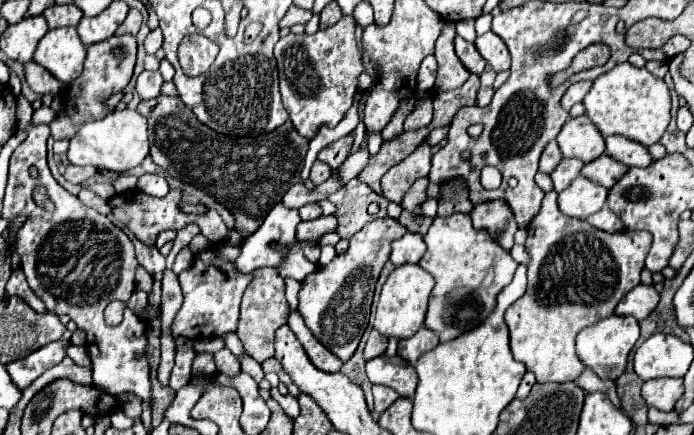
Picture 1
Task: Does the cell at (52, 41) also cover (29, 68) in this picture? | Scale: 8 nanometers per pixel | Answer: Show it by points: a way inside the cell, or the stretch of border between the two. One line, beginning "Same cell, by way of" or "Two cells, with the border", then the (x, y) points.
Two cells, with the border (33, 60), (48, 69), (63, 86)

